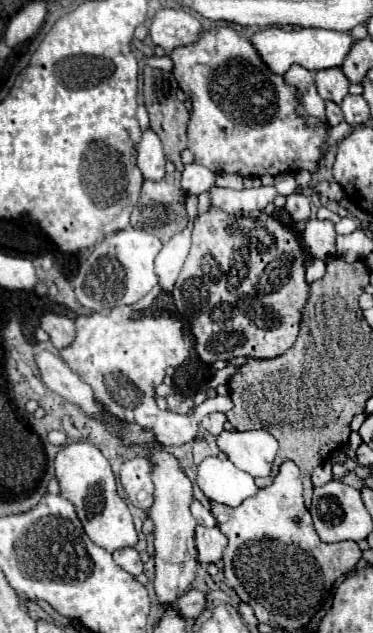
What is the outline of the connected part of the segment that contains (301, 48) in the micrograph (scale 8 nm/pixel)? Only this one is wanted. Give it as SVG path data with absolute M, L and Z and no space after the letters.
M269 26L256 32L252 44L256 46L258 54L264 58L268 68L276 74L286 74L292 64L300 64L310 72L326 70L326 68L340 68L348 52L352 50L356 38L348 32L326 32L326 30L296 29L286 30L279 26Z

